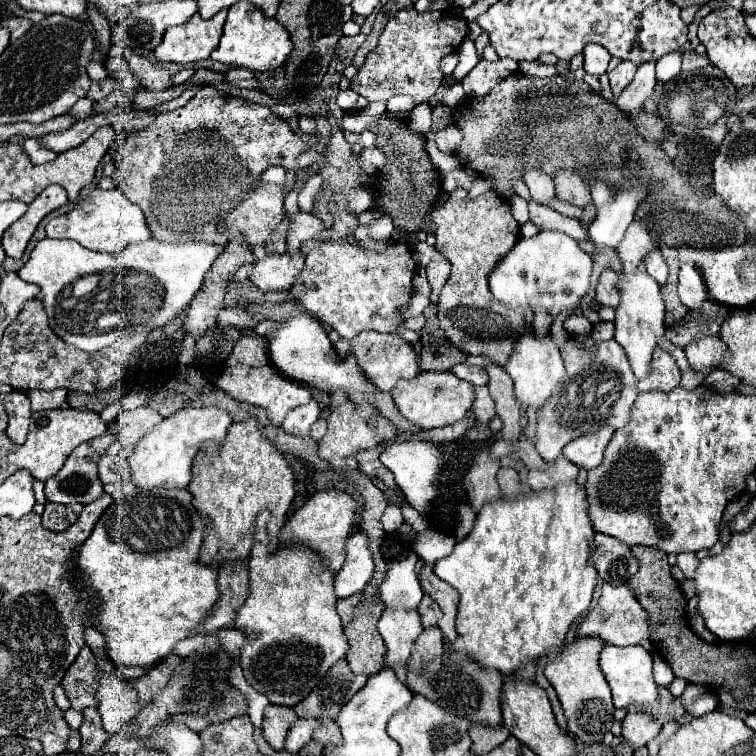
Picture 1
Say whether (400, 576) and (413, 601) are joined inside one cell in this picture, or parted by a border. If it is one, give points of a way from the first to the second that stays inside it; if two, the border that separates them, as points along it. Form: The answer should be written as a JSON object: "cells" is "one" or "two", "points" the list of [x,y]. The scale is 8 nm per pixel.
{"cells":"one","points":[[411,589]]}

